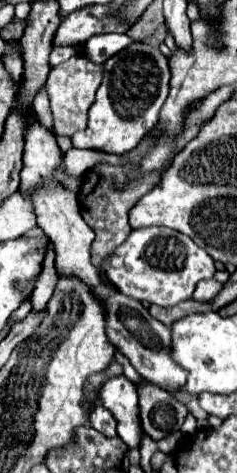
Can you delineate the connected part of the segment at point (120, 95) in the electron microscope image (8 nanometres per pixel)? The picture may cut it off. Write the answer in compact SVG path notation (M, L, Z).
M135 43L105 61L105 77L97 91L97 99L89 109L87 129L71 137L73 147L93 149L113 155L133 151L139 141L159 121L159 109L169 95L169 65L157 47Z

